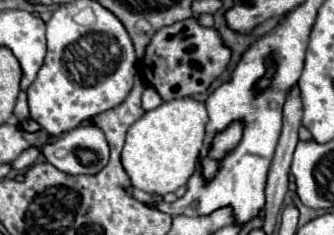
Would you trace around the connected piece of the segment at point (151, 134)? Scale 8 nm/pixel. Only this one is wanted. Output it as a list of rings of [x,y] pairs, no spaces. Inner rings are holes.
[[[177,98],[171,102],[163,102],[155,110],[145,112],[129,128],[121,152],[121,162],[131,186],[155,196],[165,196],[167,192],[175,192],[177,188],[185,186],[199,164],[197,160],[203,148],[205,126],[207,110],[201,102],[193,98]]]

